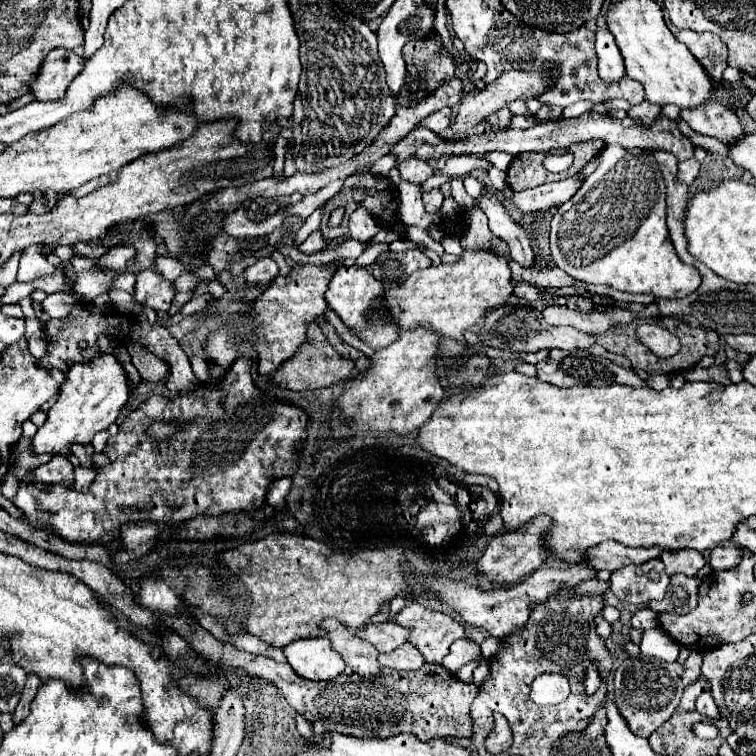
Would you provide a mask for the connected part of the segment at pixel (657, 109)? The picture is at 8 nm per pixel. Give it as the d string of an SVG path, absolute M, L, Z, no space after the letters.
M644 100L642 104L632 106L632 108L628 110L628 116L630 116L632 120L642 122L642 124L652 124L652 122L660 116L660 112L662 112L662 106L660 106L660 104L650 104L650 102Z

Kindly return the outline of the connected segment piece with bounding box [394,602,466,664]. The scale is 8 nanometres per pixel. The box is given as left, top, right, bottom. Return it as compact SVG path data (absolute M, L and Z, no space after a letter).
M408 602L408 606L394 616L394 622L410 630L408 642L422 652L426 662L432 664L440 664L448 654L450 644L466 636L464 626L450 614L432 612L420 602Z

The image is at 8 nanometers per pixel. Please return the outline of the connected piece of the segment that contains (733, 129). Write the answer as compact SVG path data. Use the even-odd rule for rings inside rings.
M710 100L710 104L702 104L702 108L694 108L694 112L680 112L680 116L694 132L714 136L724 144L744 136L744 128L738 116L720 100Z

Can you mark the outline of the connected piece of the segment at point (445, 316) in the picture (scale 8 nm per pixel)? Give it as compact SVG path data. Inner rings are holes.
M464 250L456 264L440 264L418 270L410 274L404 284L384 290L382 298L384 308L400 330L414 330L424 326L440 336L462 340L462 332L498 304L506 302L512 294L512 288L510 268L502 256L494 256L490 250Z

